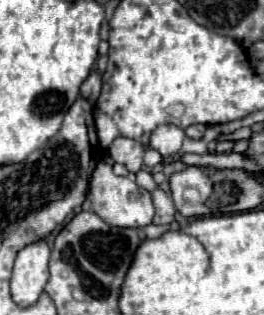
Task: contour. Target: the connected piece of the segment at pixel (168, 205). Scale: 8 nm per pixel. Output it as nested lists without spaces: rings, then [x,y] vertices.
[[[153,190],[153,204],[155,204],[155,224],[171,224],[175,220],[175,204],[171,196],[163,190]]]

